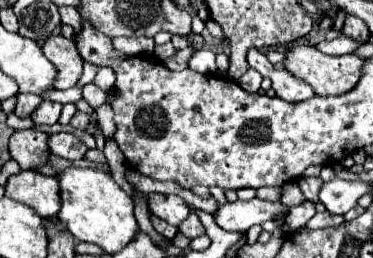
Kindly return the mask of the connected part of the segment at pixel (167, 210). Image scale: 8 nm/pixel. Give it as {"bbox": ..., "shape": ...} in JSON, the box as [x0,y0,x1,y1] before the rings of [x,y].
{"bbox":[148,194,190,226],"shape":[[[148,194],[148,208],[154,216],[174,226],[178,226],[190,214],[188,204],[176,194]]]}

